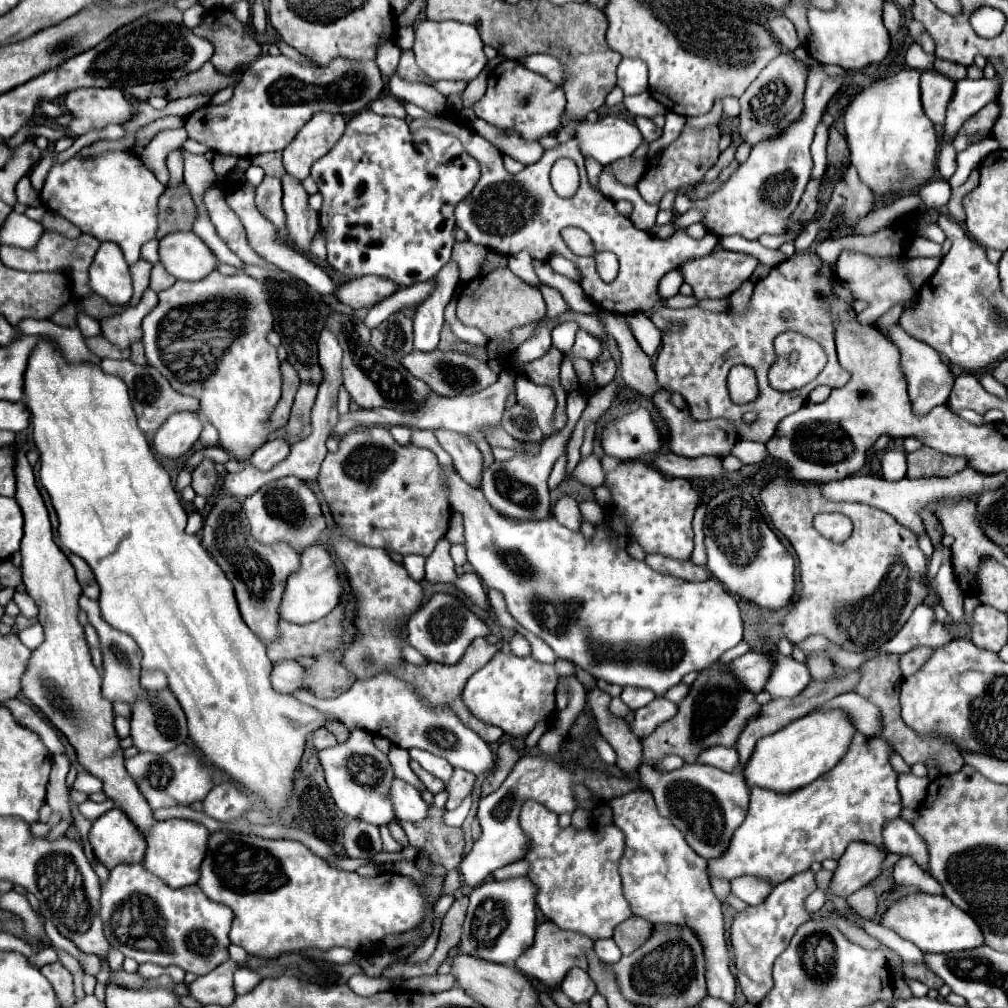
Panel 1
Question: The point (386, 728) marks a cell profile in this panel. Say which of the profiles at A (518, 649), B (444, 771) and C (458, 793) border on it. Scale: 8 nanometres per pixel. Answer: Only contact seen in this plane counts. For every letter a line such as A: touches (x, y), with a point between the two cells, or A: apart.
A: apart
B: touches (433, 754)
C: touches (465, 770)

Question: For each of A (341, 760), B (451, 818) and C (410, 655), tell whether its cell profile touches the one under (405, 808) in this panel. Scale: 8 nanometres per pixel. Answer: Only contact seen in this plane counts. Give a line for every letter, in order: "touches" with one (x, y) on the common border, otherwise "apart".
A: touches (391, 800)
B: apart
C: apart

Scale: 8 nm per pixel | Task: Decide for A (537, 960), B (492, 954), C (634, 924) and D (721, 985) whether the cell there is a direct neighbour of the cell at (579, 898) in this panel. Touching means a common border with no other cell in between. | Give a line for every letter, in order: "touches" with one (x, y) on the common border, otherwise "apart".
A: touches (571, 930)
B: touches (538, 890)
C: touches (619, 924)
D: touches (618, 868)

